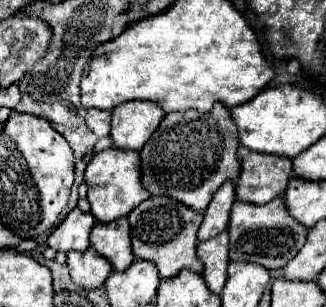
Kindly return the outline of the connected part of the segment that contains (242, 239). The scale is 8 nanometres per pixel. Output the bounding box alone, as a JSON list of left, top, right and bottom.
[227,198,307,270]

